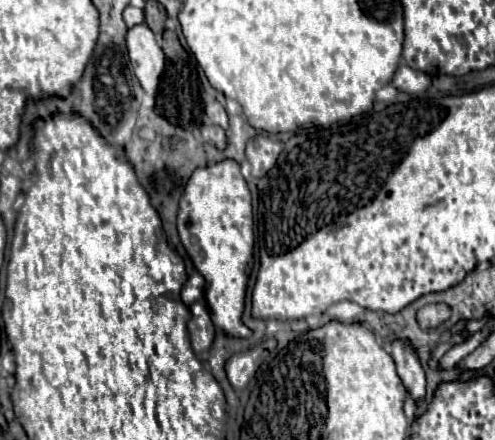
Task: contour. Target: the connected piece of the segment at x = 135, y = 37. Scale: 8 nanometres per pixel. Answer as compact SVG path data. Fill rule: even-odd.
M142 22L128 28L126 48L130 54L130 64L140 86L154 96L158 88L160 74L164 70L164 52L156 40L156 34Z

